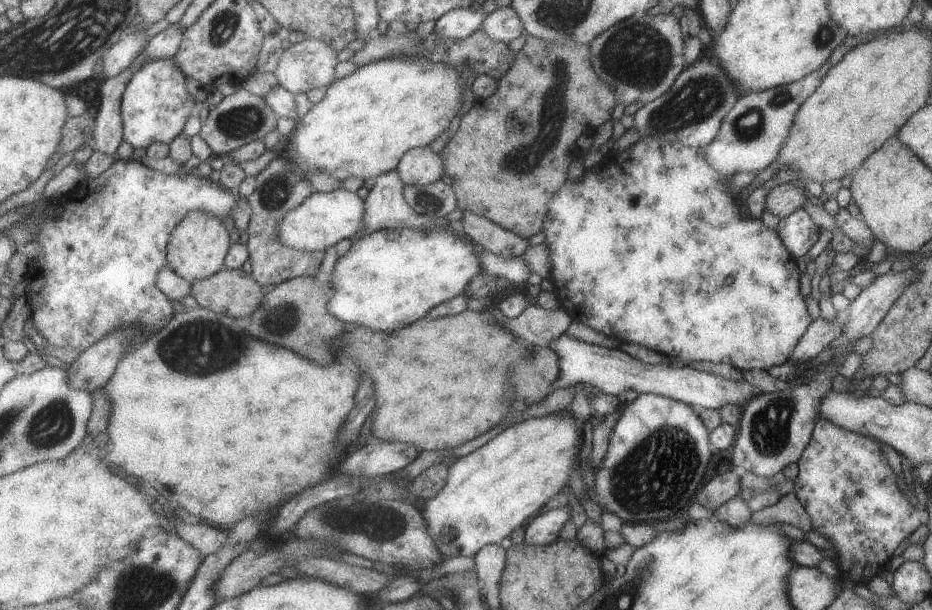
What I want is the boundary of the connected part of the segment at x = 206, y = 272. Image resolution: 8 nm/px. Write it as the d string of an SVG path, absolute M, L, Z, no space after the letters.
M203 211L190 212L171 235L168 246L169 267L189 282L200 281L227 268L226 258L230 248L231 236L223 220Z

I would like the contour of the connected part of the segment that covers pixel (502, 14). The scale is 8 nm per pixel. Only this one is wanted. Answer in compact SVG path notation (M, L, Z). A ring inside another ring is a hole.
M501 7L488 14L482 24L482 29L495 40L513 42L524 34L523 21L519 13L512 7Z

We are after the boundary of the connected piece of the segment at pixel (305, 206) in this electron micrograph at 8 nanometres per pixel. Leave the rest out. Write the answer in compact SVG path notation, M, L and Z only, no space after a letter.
M335 189L329 192L315 191L303 204L290 210L278 226L280 241L285 246L300 251L325 251L343 238L351 239L366 227L366 202L356 192Z

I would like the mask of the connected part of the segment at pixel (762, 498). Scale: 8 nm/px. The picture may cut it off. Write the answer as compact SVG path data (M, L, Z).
M747 470L738 471L741 497L753 513L764 506L775 504L781 496L794 493L794 480L783 475L782 471L768 477L760 477Z

